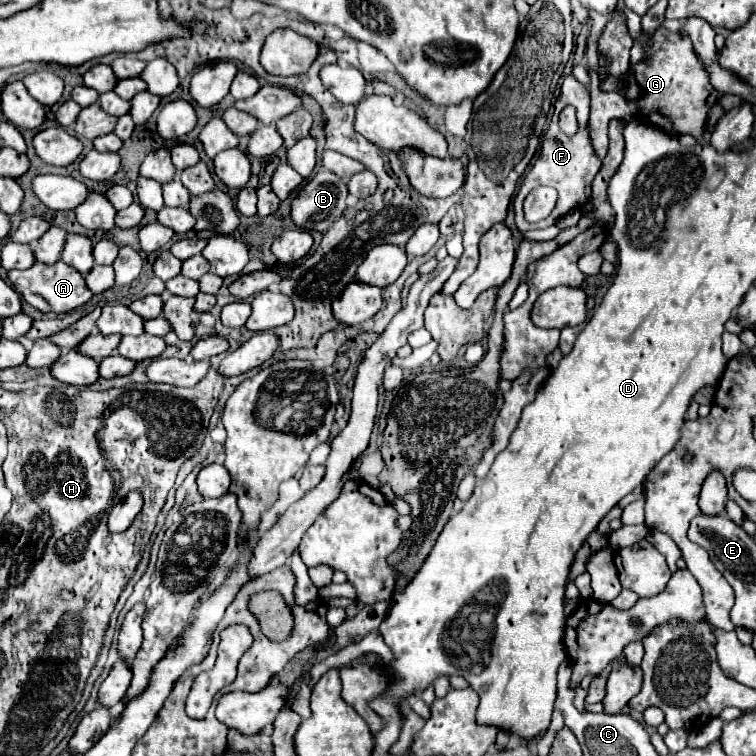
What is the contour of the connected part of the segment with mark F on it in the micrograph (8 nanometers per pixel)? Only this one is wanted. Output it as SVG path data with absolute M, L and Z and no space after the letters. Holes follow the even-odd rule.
M565 76L563 84L561 84L561 94L559 98L555 100L553 104L553 116L551 116L551 126L547 128L547 132L541 136L541 152L537 156L537 160L533 162L531 170L525 174L525 180L519 188L519 194L515 198L515 224L519 228L519 232L525 232L525 220L521 218L523 216L523 198L521 196L527 196L533 188L537 186L553 186L559 194L557 198L557 206L553 208L553 212L539 224L535 224L537 228L547 228L547 226L553 226L565 212L573 210L573 208L579 208L583 206L589 198L591 198L591 182L593 178L597 176L599 168L601 168L601 158L595 154L593 150L593 144L591 144L591 138L589 138L589 108L591 108L591 96L589 96L589 90L579 84L573 76ZM565 104L573 104L577 108L577 120L579 120L579 130L577 134L573 136L567 136L565 132L561 132L559 124L557 124L557 116L561 112L561 108Z

